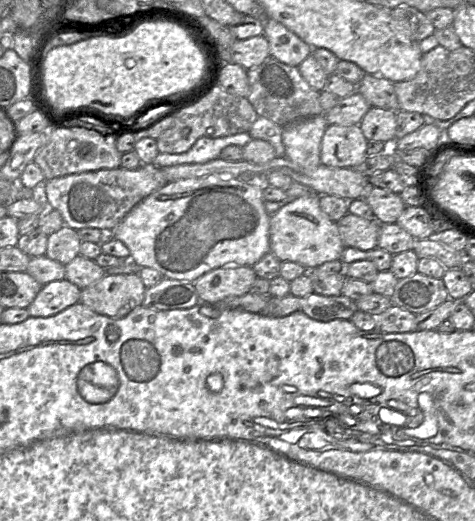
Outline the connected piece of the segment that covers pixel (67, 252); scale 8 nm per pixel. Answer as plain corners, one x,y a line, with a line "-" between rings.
64,225
48,236
46,256
66,265
80,255
81,239
76,230

